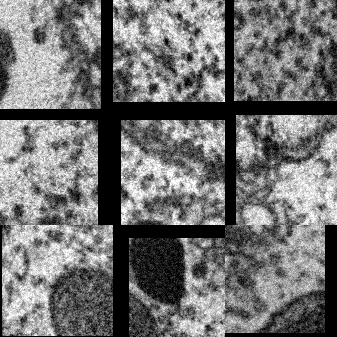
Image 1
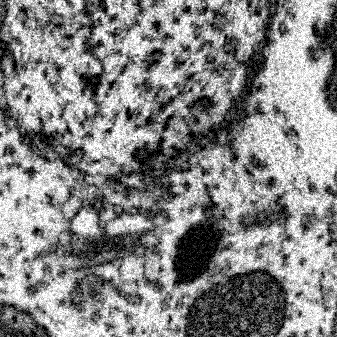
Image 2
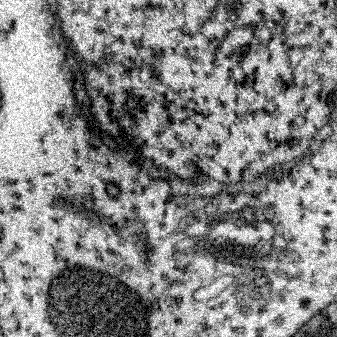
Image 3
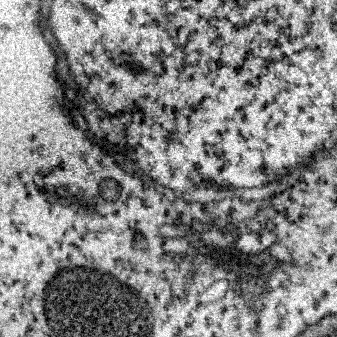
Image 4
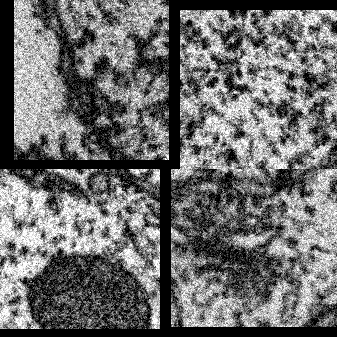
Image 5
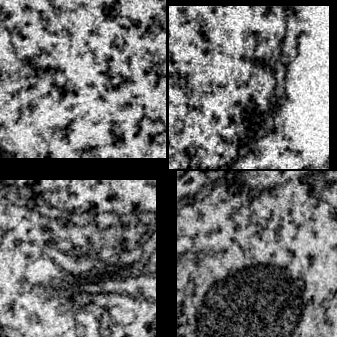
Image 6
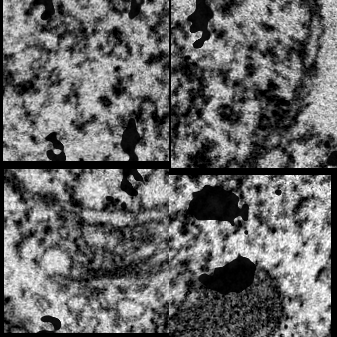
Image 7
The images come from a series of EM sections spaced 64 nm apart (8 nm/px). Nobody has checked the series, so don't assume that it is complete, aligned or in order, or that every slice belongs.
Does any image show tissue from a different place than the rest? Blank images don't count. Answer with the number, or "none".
none

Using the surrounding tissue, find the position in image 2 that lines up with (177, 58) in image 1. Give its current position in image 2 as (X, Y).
(163, 67)

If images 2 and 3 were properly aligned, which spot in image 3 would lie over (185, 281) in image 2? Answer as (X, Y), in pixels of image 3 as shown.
(150, 279)

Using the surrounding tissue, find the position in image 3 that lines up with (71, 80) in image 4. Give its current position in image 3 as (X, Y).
(73, 78)

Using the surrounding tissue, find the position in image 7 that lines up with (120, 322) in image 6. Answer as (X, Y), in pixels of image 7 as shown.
(130, 313)

